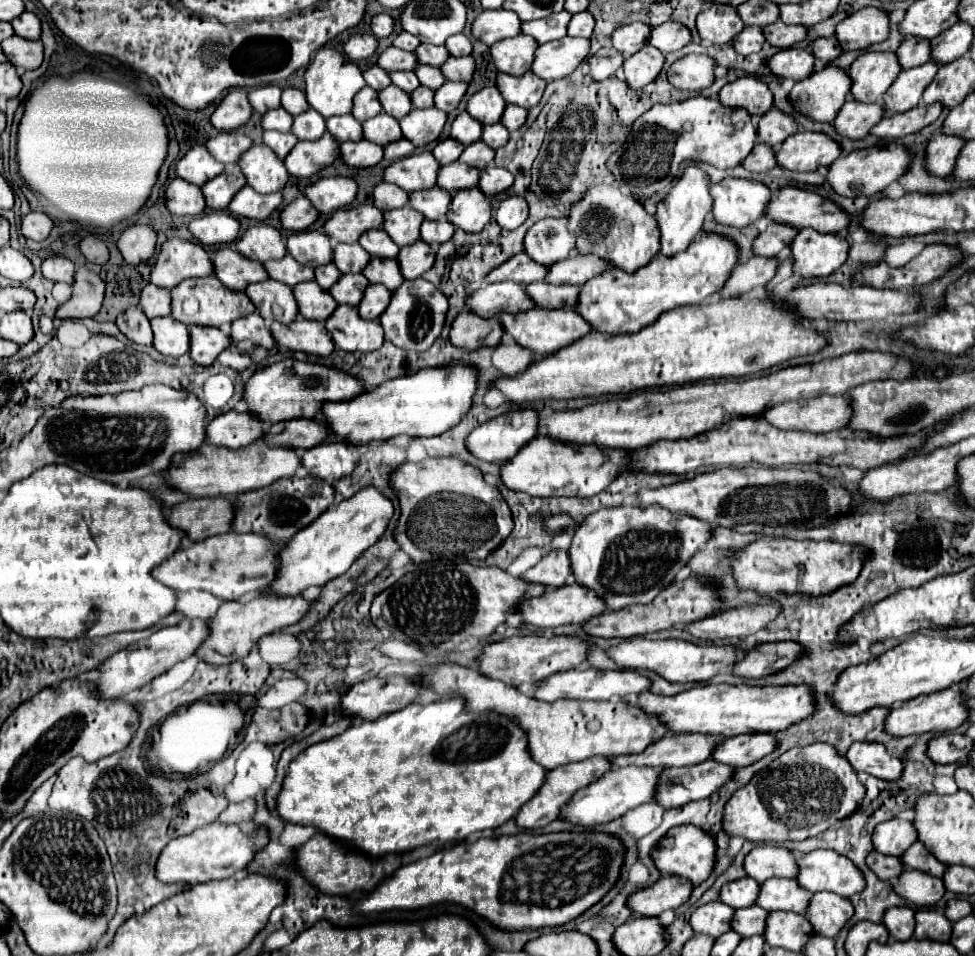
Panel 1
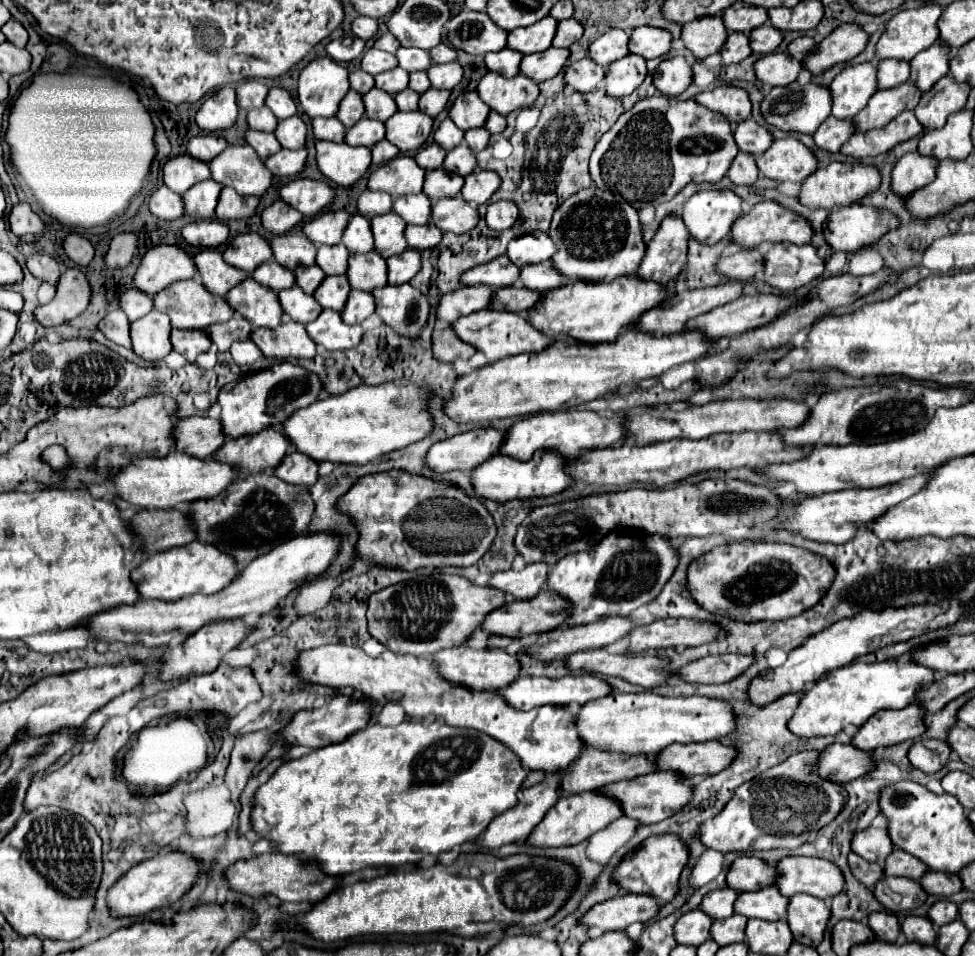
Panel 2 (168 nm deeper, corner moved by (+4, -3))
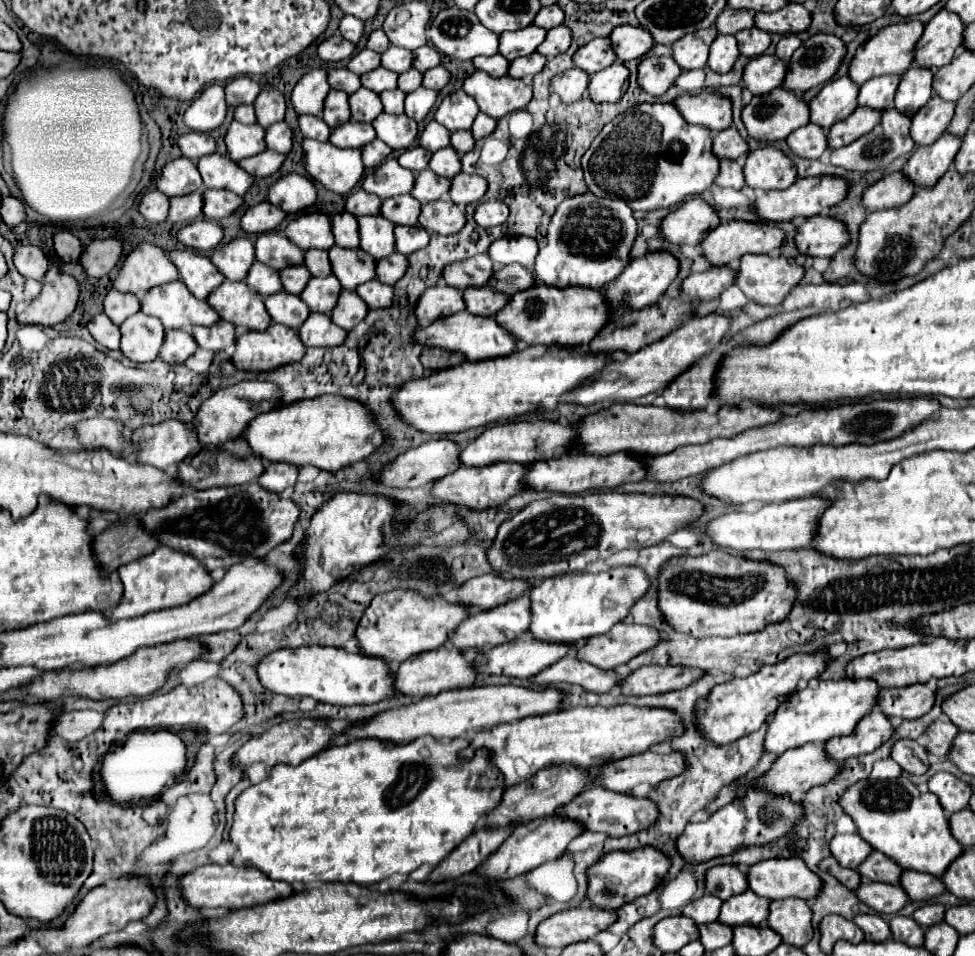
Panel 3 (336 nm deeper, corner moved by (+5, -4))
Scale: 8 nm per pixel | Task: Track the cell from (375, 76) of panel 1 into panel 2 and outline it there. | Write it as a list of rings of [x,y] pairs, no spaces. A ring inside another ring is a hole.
[[[358,69],[358,71],[352,71],[352,73],[350,73],[350,85],[352,85],[352,89],[358,87],[358,89],[354,89],[354,91],[366,95],[368,89],[364,89],[364,87],[374,87],[374,77],[368,75],[366,71]]]

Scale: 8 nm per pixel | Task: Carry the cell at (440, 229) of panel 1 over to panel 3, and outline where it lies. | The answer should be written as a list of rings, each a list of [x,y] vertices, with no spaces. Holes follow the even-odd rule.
[[[395,226],[395,250],[411,254],[429,244],[429,234],[419,226]]]

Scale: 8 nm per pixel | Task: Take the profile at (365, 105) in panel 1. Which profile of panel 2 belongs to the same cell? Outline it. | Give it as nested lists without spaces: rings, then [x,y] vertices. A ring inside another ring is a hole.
[[[348,91],[348,95],[340,103],[338,119],[344,123],[346,129],[350,129],[350,127],[356,125],[356,121],[360,117],[364,117],[364,101],[362,101],[362,95],[356,95],[356,91]]]

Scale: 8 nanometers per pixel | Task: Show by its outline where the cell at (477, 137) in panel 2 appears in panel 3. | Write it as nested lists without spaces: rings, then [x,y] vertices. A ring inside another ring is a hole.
[[[457,130],[457,132],[451,132],[451,148],[455,148],[455,152],[459,154],[465,154],[473,148],[475,140],[471,136],[469,130]]]

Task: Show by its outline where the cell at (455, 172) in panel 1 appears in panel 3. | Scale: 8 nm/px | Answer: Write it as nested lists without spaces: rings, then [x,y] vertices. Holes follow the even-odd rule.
[[[425,168],[423,172],[419,172],[415,176],[415,188],[411,190],[411,196],[415,200],[419,200],[421,204],[445,198],[449,192],[451,182],[443,176],[435,176],[435,172],[431,172],[429,168]]]

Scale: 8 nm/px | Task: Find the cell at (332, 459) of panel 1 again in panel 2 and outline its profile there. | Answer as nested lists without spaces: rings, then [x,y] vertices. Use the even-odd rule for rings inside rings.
[[[298,451],[284,457],[280,467],[276,469],[276,475],[292,485],[314,485],[318,481],[318,463],[312,463],[312,459],[304,459]]]

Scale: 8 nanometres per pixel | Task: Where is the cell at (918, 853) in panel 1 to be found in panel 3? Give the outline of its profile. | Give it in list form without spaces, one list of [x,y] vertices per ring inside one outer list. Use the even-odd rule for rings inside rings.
[[[871,852],[863,860],[863,864],[859,864],[857,872],[861,874],[861,878],[867,878],[873,882],[899,884],[899,876],[903,868],[899,868],[899,864],[891,864],[891,860],[887,860],[887,856],[883,856],[881,852]]]

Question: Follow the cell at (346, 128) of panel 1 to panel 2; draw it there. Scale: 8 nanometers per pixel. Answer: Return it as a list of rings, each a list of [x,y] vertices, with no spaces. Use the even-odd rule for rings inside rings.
[[[330,117],[330,119],[312,119],[312,127],[314,127],[314,137],[316,139],[324,139],[324,141],[334,141],[334,143],[342,143],[344,141],[344,135],[346,135],[346,129],[344,125],[336,119],[336,117]]]

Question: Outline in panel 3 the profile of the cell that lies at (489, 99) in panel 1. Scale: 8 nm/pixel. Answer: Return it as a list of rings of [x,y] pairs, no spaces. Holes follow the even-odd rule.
[[[457,90],[439,104],[435,120],[439,124],[443,124],[449,132],[469,130],[477,114],[479,114],[479,108],[477,108],[475,100],[471,96],[467,96],[463,90]]]

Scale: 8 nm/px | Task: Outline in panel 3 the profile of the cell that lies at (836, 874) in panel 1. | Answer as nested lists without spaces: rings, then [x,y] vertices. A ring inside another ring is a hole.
[[[771,858],[747,868],[749,888],[767,900],[811,900],[821,890],[821,880],[799,858]]]

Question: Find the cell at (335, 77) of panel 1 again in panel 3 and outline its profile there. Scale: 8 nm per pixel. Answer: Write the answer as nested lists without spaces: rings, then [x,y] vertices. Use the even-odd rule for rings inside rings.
[[[317,68],[307,72],[297,86],[293,88],[291,94],[291,104],[297,114],[313,114],[319,116],[323,110],[323,100],[329,94],[329,82],[327,82],[327,72]]]

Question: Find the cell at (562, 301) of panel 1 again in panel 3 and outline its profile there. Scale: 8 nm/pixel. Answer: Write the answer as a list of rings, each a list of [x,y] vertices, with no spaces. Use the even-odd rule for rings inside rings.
[[[491,286],[481,288],[467,288],[463,290],[463,302],[467,312],[475,312],[477,316],[495,316],[505,304],[509,296],[495,292]]]

